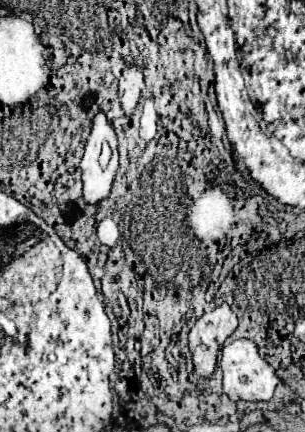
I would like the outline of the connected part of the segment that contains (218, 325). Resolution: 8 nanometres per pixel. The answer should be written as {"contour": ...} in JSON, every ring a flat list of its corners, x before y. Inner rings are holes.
{"contour":[[227,302,219,304,213,312,205,312,189,332,189,350,193,354,195,372,203,378,211,376,217,366,217,354,223,342,239,326,237,314]]}

